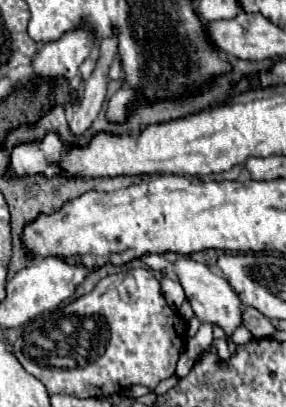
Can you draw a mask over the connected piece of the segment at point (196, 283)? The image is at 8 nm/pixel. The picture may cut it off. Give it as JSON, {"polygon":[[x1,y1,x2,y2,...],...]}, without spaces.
{"polygon":[[190,259,176,261,174,269,194,313,202,319,202,323,210,319,234,317,240,319,242,325,242,307,238,295,224,277,212,273,204,263]]}

